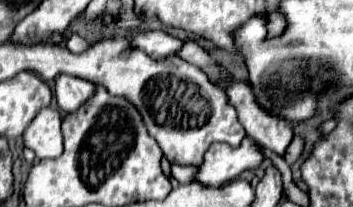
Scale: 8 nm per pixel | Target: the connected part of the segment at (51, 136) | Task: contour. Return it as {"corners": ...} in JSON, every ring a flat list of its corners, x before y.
{"corners":[[51,107,43,108,38,118,24,132,24,144,36,152,36,158,58,158,62,154,62,114]]}

